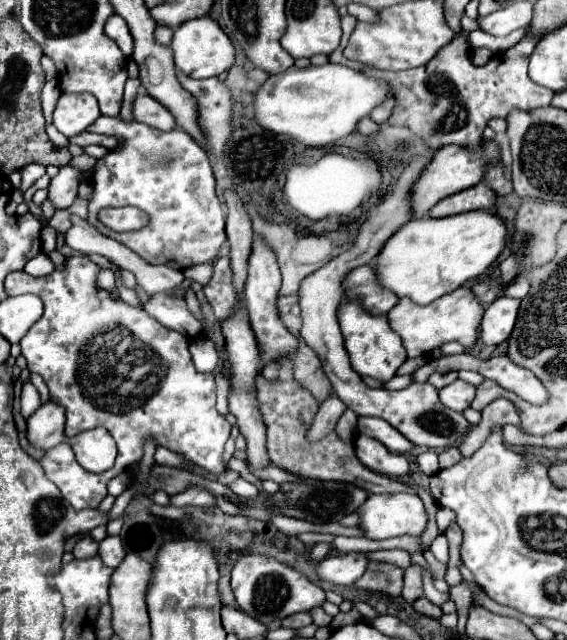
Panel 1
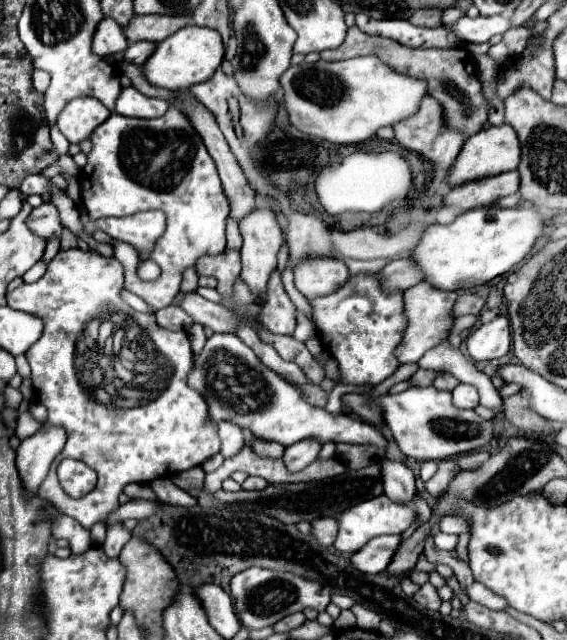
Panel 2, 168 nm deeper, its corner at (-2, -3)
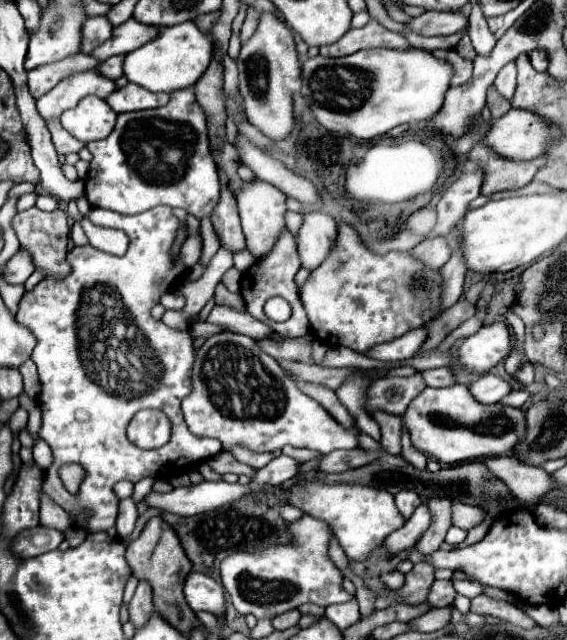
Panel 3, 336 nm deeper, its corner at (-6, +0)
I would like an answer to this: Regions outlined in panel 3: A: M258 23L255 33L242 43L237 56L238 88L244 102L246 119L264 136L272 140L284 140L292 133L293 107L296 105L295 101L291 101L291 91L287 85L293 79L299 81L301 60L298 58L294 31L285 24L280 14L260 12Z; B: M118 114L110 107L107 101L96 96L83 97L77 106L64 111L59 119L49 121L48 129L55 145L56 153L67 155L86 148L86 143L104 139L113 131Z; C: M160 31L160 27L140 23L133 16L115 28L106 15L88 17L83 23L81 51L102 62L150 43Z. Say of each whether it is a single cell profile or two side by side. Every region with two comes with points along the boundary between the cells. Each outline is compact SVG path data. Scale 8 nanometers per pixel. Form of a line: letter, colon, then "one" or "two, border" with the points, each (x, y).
A: one
B: two, border (58, 119), (60, 124), (72, 136), (85, 144)
C: two, border (113, 28), (111, 36), (101, 45), (97, 46), (90, 54)

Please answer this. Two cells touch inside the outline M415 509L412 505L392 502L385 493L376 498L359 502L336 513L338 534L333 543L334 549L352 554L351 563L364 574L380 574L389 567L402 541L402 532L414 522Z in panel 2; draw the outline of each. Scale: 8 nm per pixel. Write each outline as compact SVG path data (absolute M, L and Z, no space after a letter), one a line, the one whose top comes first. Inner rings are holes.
M385 493L376 498L359 502L355 506L350 506L336 513L336 522L338 524L338 534L333 543L334 549L342 553L354 554L361 550L369 540L382 535L402 534L414 522L415 509L412 505L398 504L392 502Z
M402 534L377 536L354 552L351 563L364 574L380 574L389 567L401 541Z

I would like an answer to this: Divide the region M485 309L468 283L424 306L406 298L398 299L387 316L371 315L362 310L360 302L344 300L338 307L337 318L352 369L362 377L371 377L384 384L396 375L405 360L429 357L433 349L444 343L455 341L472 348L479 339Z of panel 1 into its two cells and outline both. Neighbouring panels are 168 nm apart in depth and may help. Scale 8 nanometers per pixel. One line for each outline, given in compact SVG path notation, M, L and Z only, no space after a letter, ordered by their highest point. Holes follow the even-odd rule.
M468 283L424 306L416 305L406 298L398 299L386 317L391 329L401 338L408 358L429 357L433 349L450 341L472 348L479 339L485 309L486 306L474 295L471 283Z
M344 300L338 307L337 318L352 369L362 377L371 377L383 384L390 381L408 357L401 338L391 329L387 317L371 315L362 310L358 301Z

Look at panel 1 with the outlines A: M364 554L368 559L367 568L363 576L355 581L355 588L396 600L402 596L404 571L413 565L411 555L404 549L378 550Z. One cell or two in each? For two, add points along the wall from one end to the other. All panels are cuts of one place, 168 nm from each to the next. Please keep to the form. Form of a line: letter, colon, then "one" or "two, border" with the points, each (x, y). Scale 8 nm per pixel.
A: two, border (368, 562), (371, 560), (387, 561), (400, 566), (404, 570)

